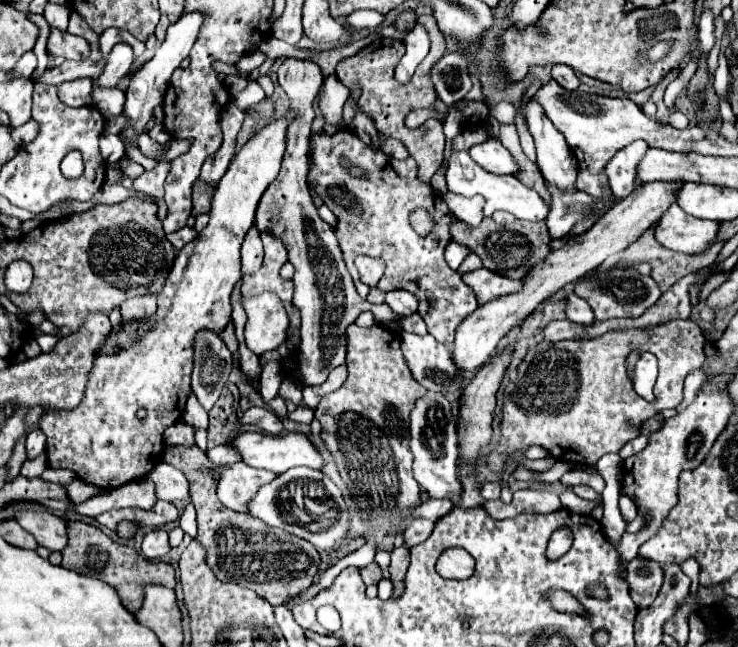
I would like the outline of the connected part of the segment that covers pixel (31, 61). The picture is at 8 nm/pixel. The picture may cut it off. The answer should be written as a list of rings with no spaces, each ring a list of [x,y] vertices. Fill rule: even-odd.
[[[27,51],[25,55],[23,55],[23,59],[15,65],[15,75],[23,75],[23,77],[31,77],[31,73],[33,73],[33,69],[37,67],[37,57],[35,57],[35,53],[33,51]]]

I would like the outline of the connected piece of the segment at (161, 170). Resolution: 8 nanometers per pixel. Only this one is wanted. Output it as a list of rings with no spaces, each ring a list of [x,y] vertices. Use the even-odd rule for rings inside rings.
[[[161,161],[153,171],[145,171],[141,177],[135,179],[135,191],[141,191],[141,193],[147,193],[147,195],[153,195],[157,202],[157,217],[163,220],[165,217],[165,205],[163,205],[163,183],[169,175],[169,167],[171,167],[171,161]]]

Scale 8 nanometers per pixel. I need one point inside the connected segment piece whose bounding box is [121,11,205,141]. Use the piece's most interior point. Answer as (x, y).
(147, 88)

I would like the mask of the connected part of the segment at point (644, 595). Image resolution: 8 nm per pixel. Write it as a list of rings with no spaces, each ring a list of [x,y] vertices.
[[[633,559],[627,567],[627,583],[631,598],[638,608],[649,607],[663,583],[663,571],[657,561]]]

